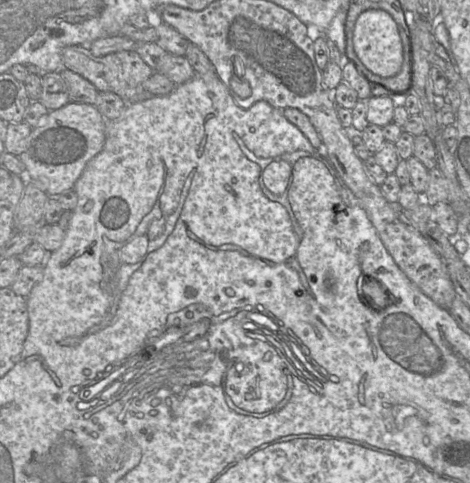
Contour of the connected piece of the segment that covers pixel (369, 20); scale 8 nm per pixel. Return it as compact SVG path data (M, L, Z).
M369 9L362 12L354 26L354 51L362 64L370 72L383 78L399 73L403 64L403 45L398 26L389 13L381 9Z

